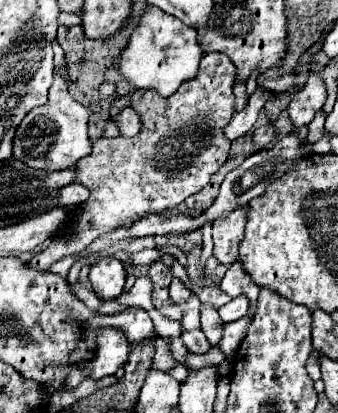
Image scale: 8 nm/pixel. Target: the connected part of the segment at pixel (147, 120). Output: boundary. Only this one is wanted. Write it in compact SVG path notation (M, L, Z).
M223 52L205 54L201 60L201 68L197 72L197 80L189 80L185 88L179 88L173 96L157 96L157 92L149 90L133 90L127 98L131 100L131 108L141 118L141 132L133 138L99 138L93 142L91 154L81 158L75 164L75 182L83 184L91 196L71 212L69 220L63 224L63 234L57 232L49 244L49 248L35 254L29 262L29 270L47 272L57 260L67 256L77 256L91 246L91 242L99 236L105 236L117 228L129 228L135 220L143 218L149 212L165 212L177 208L187 196L199 192L205 184L209 184L211 174L219 170L219 166L229 156L229 140L223 134L223 128L229 124L235 110L235 66Z

